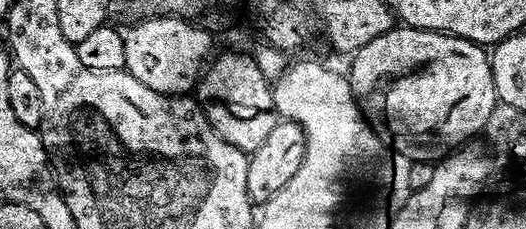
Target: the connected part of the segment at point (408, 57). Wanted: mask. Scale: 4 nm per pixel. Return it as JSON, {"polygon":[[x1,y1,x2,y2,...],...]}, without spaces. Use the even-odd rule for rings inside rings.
{"polygon":[[395,25,368,45,353,52,348,70,350,88,367,123,384,137,397,154,411,161,438,161,473,140,486,127,499,102,490,68,490,55,481,43,473,43,442,31]]}

